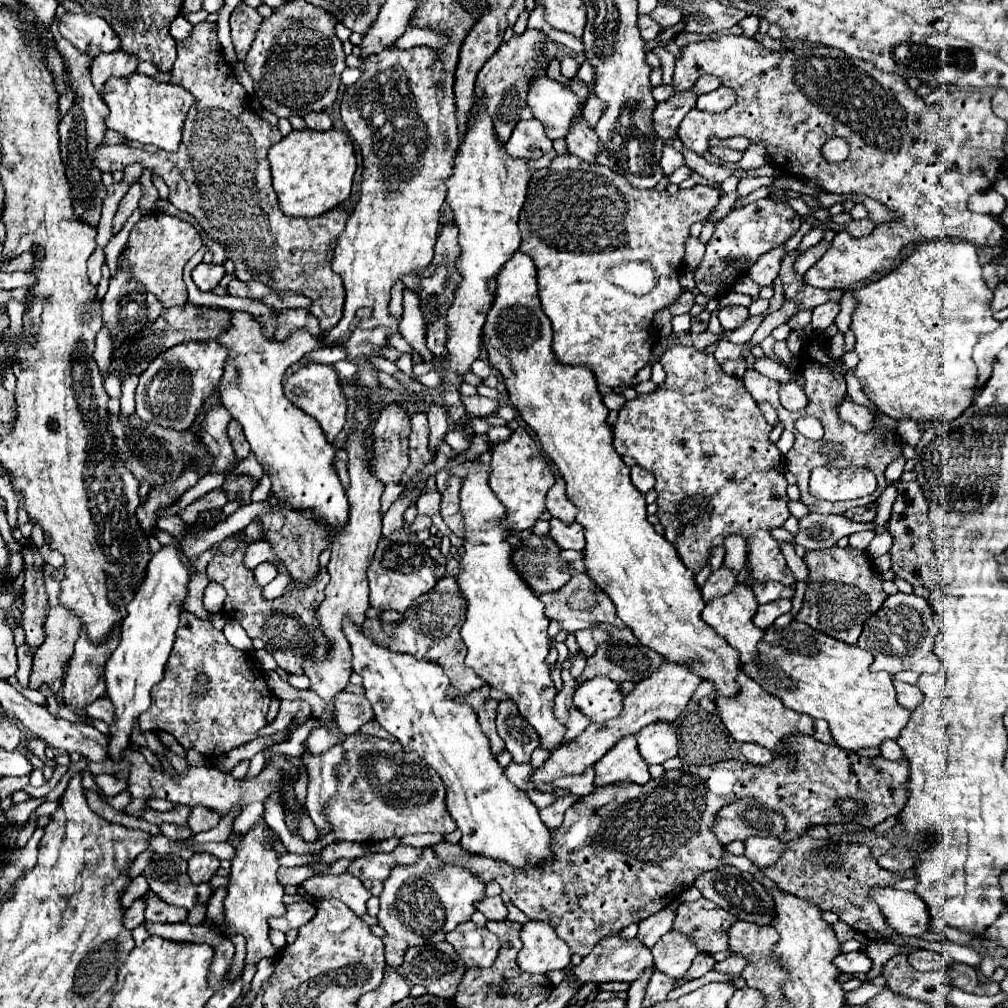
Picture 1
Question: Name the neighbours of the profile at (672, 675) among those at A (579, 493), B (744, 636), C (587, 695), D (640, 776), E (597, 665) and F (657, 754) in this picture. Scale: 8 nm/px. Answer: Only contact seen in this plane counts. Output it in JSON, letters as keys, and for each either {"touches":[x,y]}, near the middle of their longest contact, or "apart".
{"A":{"touches":[684,662]},"B":"apart","C":{"touches":[614,717]},"D":{"touches":[612,747]},"E":{"touches":[651,672]},"F":{"touches":[652,723]}}

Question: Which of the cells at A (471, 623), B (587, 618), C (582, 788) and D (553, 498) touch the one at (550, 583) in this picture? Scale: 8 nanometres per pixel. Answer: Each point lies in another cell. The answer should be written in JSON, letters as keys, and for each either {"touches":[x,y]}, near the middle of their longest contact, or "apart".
{"A":{"touches":[521,576]},"B":{"touches":[560,587]},"C":"apart","D":"apart"}

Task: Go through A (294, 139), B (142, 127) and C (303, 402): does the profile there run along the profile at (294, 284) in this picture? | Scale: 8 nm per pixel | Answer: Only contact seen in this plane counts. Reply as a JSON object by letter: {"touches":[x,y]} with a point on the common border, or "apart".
{"A":{"touches":[276,193]},"B":{"touches":[184,117]},"C":"apart"}

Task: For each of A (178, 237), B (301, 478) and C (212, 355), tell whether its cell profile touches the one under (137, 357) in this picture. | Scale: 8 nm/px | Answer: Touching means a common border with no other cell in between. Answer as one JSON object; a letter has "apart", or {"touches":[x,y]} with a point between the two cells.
{"A":{"touches":[174,305]},"B":{"touches":[229,328]},"C":{"touches":[171,348]}}

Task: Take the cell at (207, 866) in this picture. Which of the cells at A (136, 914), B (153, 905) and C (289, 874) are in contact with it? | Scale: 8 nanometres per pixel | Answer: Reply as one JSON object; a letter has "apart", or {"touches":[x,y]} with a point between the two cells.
{"A":"apart","B":"apart","C":"apart"}

